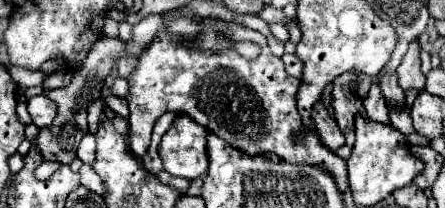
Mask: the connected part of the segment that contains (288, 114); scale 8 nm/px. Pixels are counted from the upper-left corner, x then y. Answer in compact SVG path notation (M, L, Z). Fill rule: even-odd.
M177 19L177 21L167 21L165 27L157 33L157 37L149 43L149 49L145 49L145 53L141 55L137 69L129 75L129 125L131 125L131 151L137 157L143 157L149 143L151 143L151 133L153 133L153 125L155 121L165 115L165 113L185 113L191 119L195 119L195 123L203 125L209 133L225 139L229 145L233 145L235 149L247 153L247 155L263 155L267 151L275 153L277 157L291 161L291 163L313 163L319 165L323 169L327 169L335 181L339 191L347 189L347 169L345 169L345 161L341 157L337 157L335 153L331 153L327 147L323 147L323 143L319 143L319 137L309 133L307 139L303 141L293 141L291 135L301 131L301 117L297 113L295 107L295 93L299 89L299 79L293 79L285 73L285 65L279 57L271 55L269 47L267 47L267 39L243 25L231 25L223 27L225 35L231 35L233 41L249 41L261 47L261 55L257 59L245 59L241 57L237 51L227 51L223 55L213 55L213 53L199 53L193 49L185 49L181 45L177 45L173 39L167 39L167 35L193 35L197 31L197 21L195 19Z

